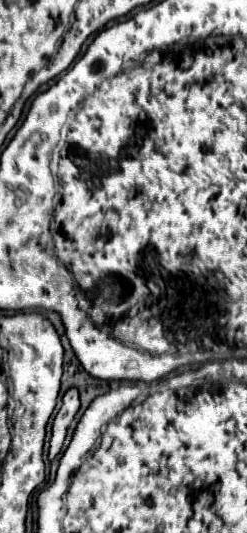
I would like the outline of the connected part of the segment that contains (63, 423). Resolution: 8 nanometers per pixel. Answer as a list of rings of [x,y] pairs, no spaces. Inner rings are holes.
[[[71,387],[63,395],[63,405],[53,419],[53,433],[51,433],[51,441],[49,441],[49,459],[55,459],[57,453],[61,451],[65,435],[67,435],[67,427],[75,419],[77,411],[79,411],[79,393],[75,387]]]

